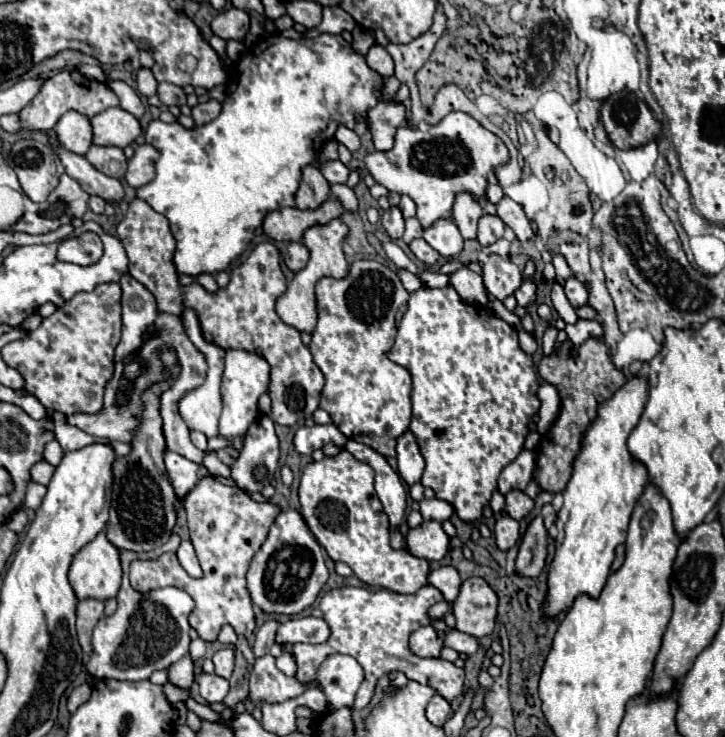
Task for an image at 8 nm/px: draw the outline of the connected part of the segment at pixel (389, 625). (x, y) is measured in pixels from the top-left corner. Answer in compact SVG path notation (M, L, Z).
M425 584L415 594L397 594L391 590L369 590L369 588L335 588L327 592L319 608L323 610L323 618L330 627L331 634L327 642L323 644L295 644L293 656L297 662L297 680L315 680L315 674L319 670L319 664L331 656L331 654L349 654L353 656L361 668L365 670L365 680L357 692L355 708L365 708L369 700L373 698L377 680L389 672L403 672L409 680L417 680L419 684L431 686L437 694L441 694L447 702L463 694L463 682L465 682L465 670L457 668L453 662L441 660L441 658L419 658L409 648L409 636L419 626L433 624L435 620L429 616L429 608L443 600L443 594L431 586Z

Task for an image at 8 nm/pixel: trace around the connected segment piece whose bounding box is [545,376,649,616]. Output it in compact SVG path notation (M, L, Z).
M631 376L611 396L611 400L601 404L595 422L585 432L581 452L573 464L573 476L563 492L563 506L555 522L559 534L555 538L555 560L551 562L547 578L547 616L561 614L583 592L597 598L609 576L615 548L625 542L635 502L649 482L647 468L635 460L627 448L627 438L637 426L647 402L647 388L649 384L645 376Z

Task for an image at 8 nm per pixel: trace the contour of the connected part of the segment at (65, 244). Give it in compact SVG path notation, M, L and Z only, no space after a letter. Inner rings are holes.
M83 232L81 236L67 238L59 244L57 258L63 262L73 262L79 266L89 266L101 258L101 242L93 232Z

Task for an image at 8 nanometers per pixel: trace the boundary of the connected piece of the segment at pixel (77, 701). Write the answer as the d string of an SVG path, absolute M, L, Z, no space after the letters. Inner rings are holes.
M81 684L81 686L77 686L77 688L71 692L69 700L67 700L67 710L73 714L83 702L87 702L89 696L91 696L91 686L89 686L89 684Z

